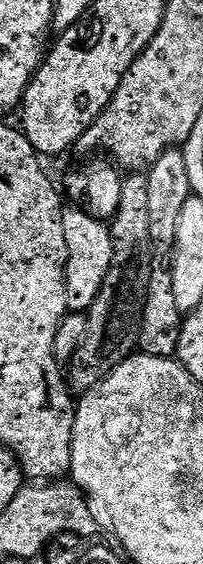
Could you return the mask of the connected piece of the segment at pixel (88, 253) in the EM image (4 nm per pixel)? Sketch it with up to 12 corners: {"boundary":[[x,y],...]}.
{"boundary":[[62,211],[67,311],[86,314],[112,268],[107,223]]}

